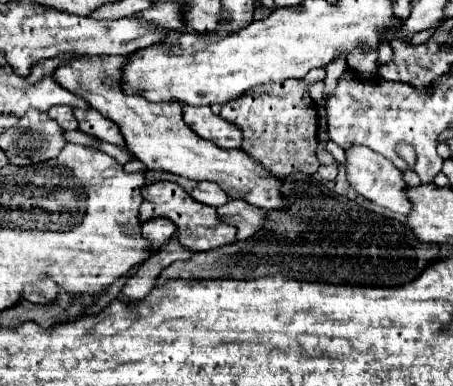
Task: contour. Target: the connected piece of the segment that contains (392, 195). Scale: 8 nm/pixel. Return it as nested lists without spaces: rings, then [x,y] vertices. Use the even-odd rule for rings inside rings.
[[[352,147],[346,151],[346,173],[348,173],[348,181],[352,185],[352,189],[360,195],[364,195],[366,199],[370,199],[372,203],[384,207],[384,209],[390,209],[394,213],[402,213],[402,215],[408,215],[412,211],[412,203],[410,199],[406,197],[404,189],[408,187],[404,177],[402,177],[402,171],[396,169],[388,159],[384,159],[382,155],[370,151],[368,147]]]

